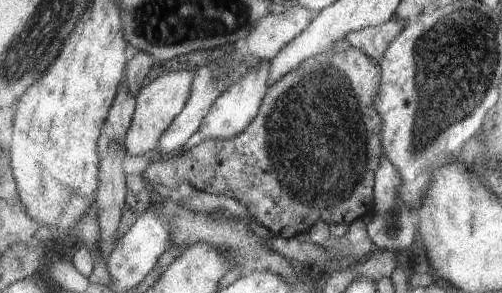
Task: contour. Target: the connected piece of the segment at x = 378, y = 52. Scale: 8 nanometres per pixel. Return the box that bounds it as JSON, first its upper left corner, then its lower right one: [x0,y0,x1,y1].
[346,17,408,67]

